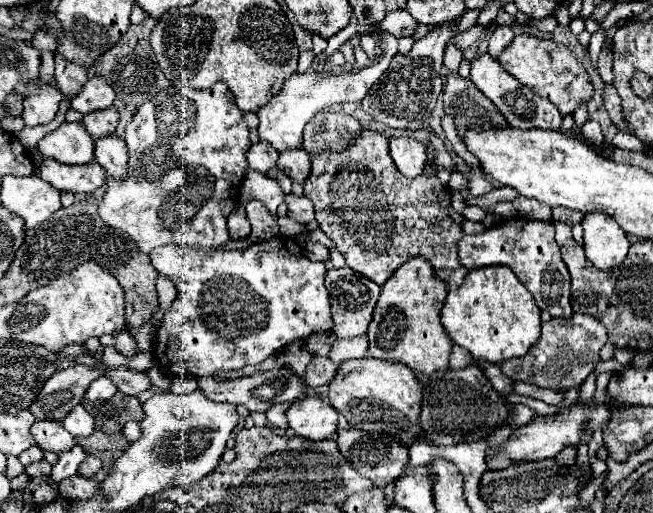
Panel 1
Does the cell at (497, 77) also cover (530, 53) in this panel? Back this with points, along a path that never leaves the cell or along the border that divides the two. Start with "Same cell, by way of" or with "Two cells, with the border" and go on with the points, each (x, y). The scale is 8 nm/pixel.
Two cells, with the border (498, 59), (502, 68), (521, 83)

